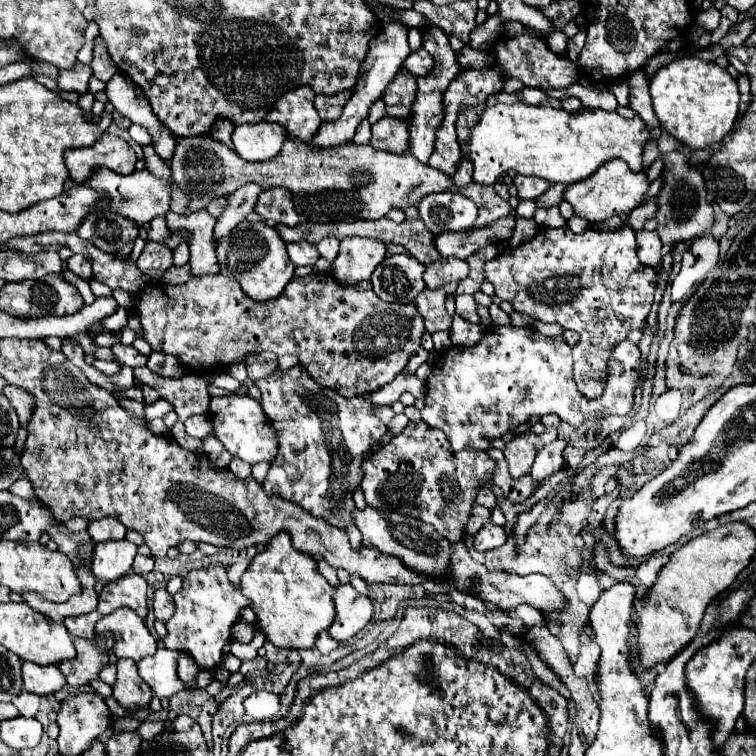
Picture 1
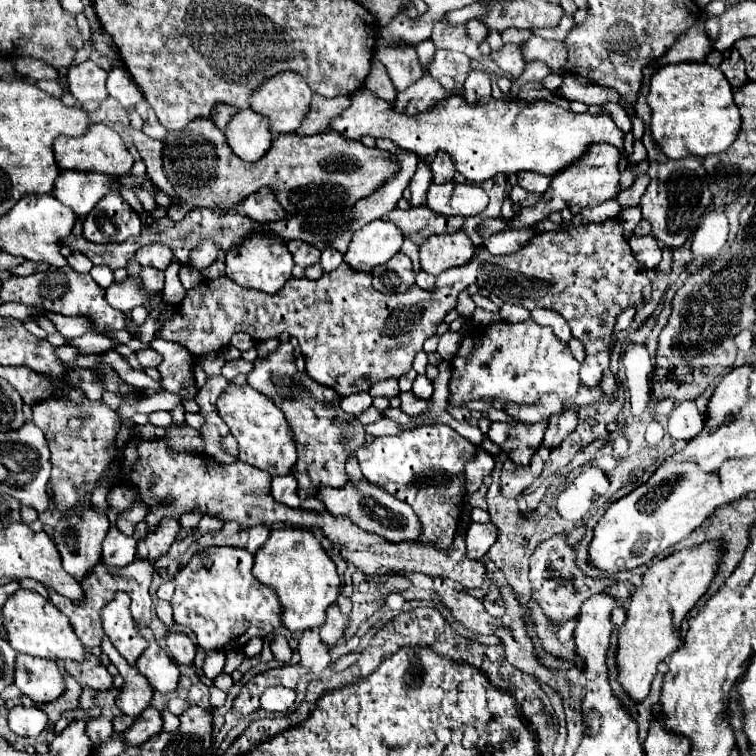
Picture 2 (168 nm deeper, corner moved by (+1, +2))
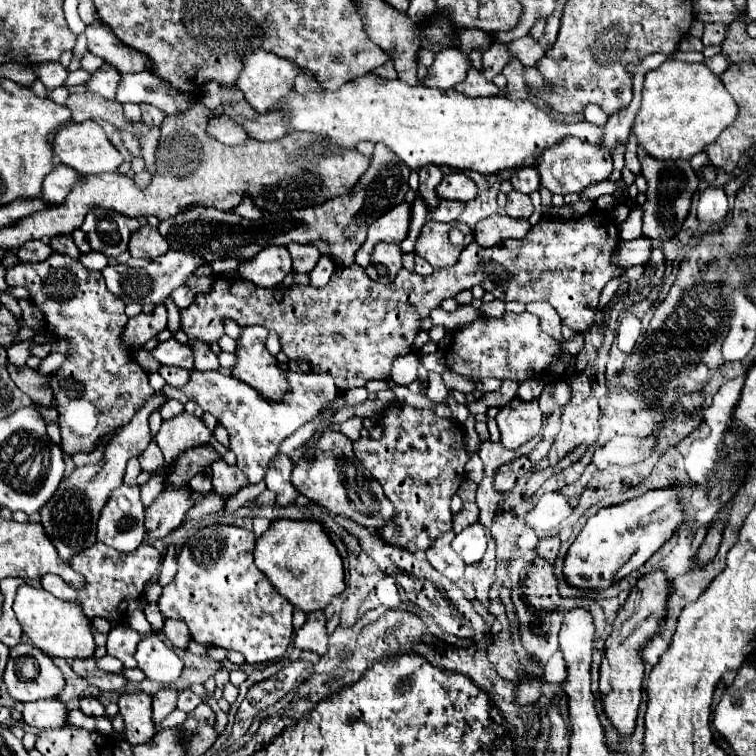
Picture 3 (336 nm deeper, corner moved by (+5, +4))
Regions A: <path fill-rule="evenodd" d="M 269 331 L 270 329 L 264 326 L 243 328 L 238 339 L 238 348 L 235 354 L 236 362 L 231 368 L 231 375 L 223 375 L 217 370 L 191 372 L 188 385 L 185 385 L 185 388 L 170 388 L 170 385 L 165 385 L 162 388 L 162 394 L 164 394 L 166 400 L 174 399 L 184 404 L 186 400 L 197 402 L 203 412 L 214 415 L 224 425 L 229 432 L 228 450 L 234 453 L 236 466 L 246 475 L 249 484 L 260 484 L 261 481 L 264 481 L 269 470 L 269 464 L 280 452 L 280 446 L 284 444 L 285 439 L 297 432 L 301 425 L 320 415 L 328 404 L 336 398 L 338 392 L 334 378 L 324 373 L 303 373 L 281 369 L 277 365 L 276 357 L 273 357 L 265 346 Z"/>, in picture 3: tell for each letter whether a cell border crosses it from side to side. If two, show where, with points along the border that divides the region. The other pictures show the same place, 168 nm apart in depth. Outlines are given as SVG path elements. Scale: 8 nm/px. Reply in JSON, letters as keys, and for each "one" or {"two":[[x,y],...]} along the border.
{"A":{"two":[[286,371],[290,390],[282,401],[263,396],[252,386],[238,380],[232,373]]}}

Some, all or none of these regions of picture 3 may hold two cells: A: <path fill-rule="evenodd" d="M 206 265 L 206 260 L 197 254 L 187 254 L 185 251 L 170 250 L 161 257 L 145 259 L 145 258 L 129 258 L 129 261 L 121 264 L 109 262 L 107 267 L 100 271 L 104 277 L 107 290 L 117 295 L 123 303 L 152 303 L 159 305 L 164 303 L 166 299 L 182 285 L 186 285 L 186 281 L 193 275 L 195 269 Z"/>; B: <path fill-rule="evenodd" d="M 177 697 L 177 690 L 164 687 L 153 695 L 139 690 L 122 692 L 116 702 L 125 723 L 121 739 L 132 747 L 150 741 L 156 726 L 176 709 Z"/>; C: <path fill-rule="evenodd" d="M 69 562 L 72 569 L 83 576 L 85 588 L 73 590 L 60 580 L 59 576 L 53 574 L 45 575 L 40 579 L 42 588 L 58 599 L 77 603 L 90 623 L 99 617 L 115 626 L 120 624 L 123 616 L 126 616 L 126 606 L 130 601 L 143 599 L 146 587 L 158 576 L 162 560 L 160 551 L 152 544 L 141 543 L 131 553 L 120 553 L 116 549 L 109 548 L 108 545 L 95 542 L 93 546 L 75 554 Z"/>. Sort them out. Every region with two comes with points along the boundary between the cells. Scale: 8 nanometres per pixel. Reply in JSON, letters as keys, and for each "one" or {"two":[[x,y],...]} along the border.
{"A":"one","B":{"two":[[151,695],[151,718],[152,722],[156,725]]},"C":"one"}

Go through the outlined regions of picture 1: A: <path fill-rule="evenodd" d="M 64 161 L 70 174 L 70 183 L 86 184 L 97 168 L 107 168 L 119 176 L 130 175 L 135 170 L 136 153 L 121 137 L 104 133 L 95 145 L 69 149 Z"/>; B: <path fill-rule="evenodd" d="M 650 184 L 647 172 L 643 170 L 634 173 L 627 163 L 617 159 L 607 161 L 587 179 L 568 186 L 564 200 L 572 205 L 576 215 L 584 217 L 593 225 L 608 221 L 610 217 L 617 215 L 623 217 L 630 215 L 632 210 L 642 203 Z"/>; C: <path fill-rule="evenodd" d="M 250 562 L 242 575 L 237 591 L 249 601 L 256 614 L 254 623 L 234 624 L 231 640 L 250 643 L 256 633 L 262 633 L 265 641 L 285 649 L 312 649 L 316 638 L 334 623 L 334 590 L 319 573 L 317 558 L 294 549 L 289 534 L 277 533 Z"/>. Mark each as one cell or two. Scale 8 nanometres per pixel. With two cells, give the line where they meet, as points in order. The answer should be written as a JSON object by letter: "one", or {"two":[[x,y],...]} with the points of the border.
{"A":"one","B":"one","C":"one"}

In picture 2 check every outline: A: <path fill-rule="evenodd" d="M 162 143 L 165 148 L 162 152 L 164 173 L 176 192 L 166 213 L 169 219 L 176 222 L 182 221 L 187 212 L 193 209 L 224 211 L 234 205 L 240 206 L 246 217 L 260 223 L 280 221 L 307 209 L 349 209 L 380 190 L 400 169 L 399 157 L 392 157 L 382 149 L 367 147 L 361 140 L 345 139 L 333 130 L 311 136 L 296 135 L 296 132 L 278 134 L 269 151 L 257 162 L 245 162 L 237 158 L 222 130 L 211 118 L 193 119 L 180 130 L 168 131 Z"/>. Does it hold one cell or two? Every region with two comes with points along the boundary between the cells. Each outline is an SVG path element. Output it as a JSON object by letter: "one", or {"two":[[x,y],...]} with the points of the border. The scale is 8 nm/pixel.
{"A":{"two":[[240,206],[249,194],[266,187],[273,191],[276,201],[288,215]]}}

